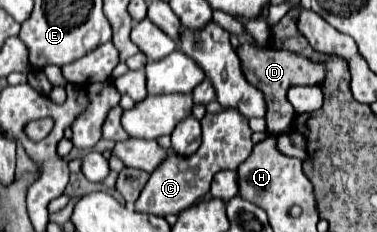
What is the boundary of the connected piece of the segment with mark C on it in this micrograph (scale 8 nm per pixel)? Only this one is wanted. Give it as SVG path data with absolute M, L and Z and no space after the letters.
M223 108L217 114L207 112L201 120L203 128L203 142L199 150L191 156L179 156L173 148L167 152L167 158L151 172L149 182L141 190L139 200L135 202L137 212L155 214L155 216L167 216L177 214L183 208L193 206L199 198L209 194L209 186L213 176L219 170L235 170L251 152L251 128L247 118L233 108Z

